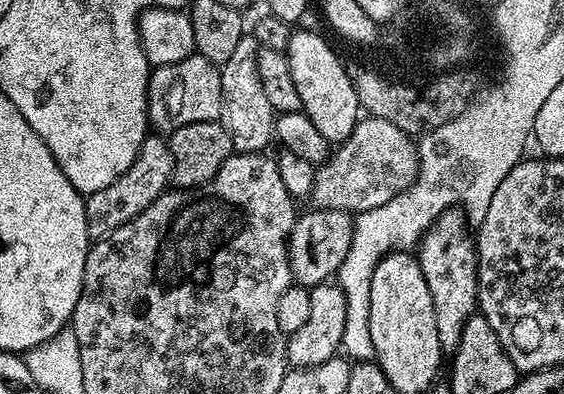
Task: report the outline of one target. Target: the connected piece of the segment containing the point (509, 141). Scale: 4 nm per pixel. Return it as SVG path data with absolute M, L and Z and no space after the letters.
M484 95L480 100L467 110L467 114L459 113L420 137L413 182L404 192L391 198L391 202L383 202L383 206L375 206L375 210L353 216L351 246L335 277L347 298L347 320L343 322L341 339L346 357L357 362L374 359L371 278L379 261L390 252L416 249L434 221L449 209L458 208L470 221L480 222L487 214L487 206L491 206L491 197L499 182L503 182L503 178L507 178L510 170L526 155L523 134L532 133L531 118L511 116L511 110L501 110L501 100L485 100Z

